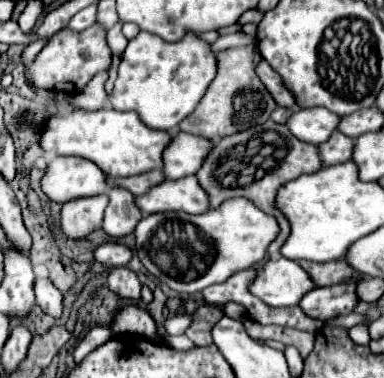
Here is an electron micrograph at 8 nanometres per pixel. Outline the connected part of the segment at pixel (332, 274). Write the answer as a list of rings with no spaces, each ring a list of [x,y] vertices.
[[[341,258],[341,260],[329,260],[325,264],[313,264],[309,260],[301,260],[299,266],[311,276],[315,286],[333,286],[341,284],[345,278],[353,276],[353,268]]]

